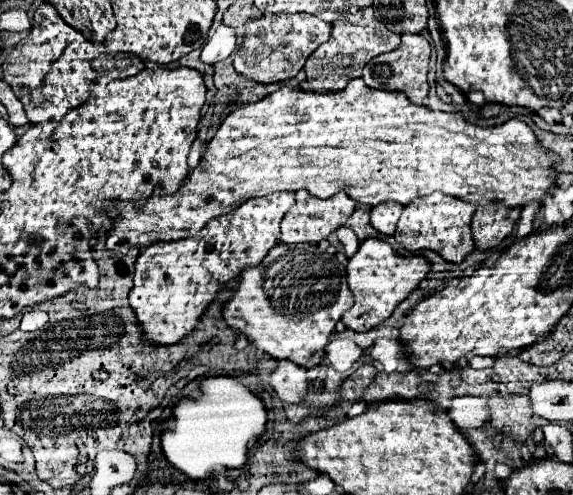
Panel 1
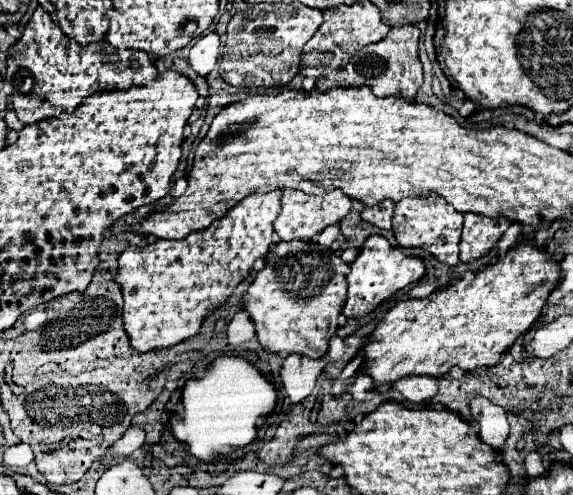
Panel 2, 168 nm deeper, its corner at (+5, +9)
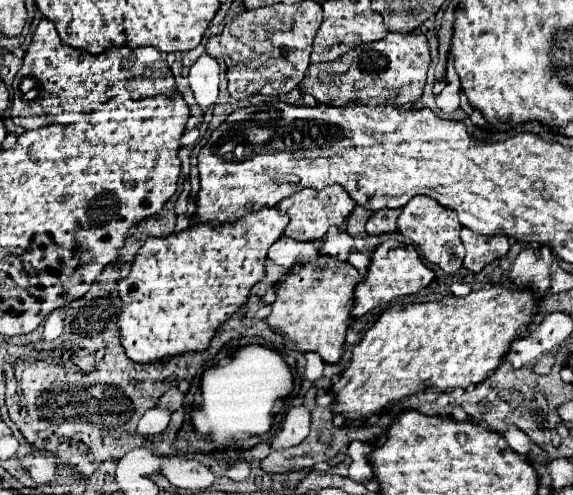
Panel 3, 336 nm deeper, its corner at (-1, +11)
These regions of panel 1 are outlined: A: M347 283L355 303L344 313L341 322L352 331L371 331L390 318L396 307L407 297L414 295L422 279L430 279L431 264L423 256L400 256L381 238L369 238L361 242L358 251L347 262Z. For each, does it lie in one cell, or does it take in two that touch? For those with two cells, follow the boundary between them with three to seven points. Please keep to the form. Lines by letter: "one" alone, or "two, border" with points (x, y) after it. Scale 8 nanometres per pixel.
A: one

